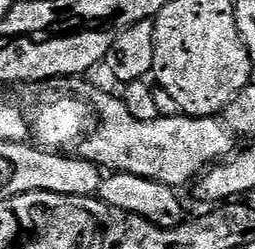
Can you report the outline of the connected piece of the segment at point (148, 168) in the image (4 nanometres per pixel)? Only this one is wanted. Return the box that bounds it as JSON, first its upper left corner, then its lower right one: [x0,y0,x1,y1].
[78,94,238,188]

